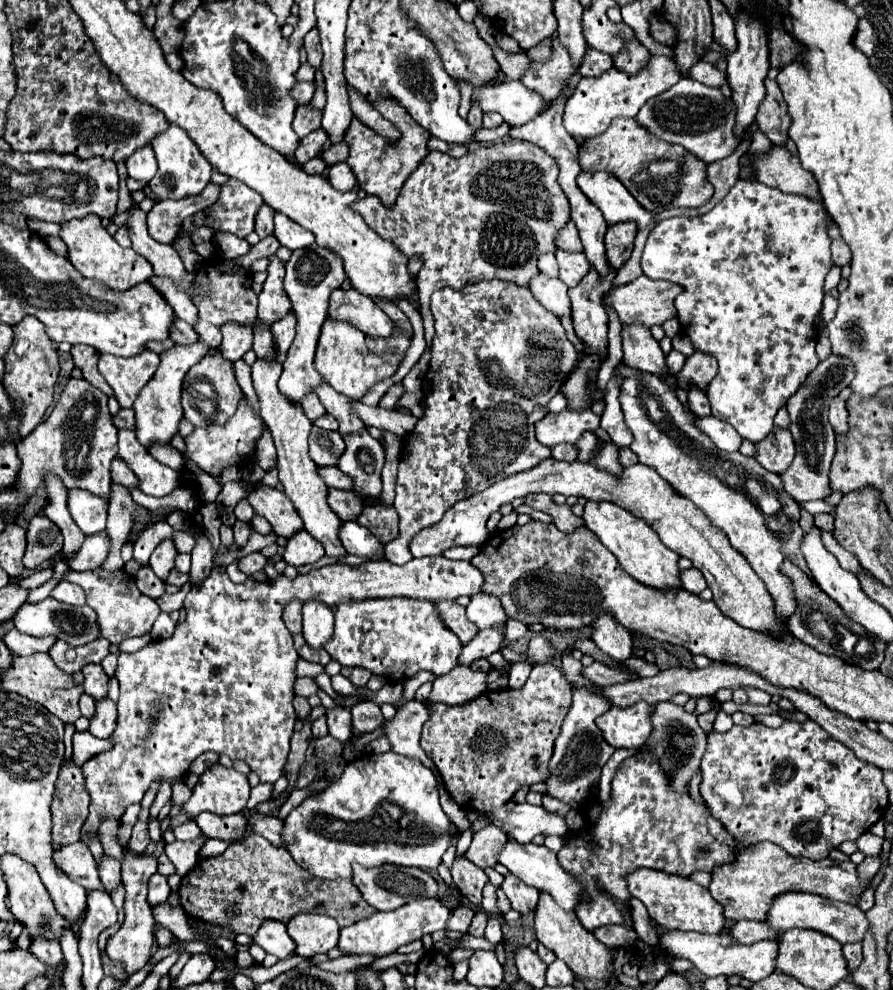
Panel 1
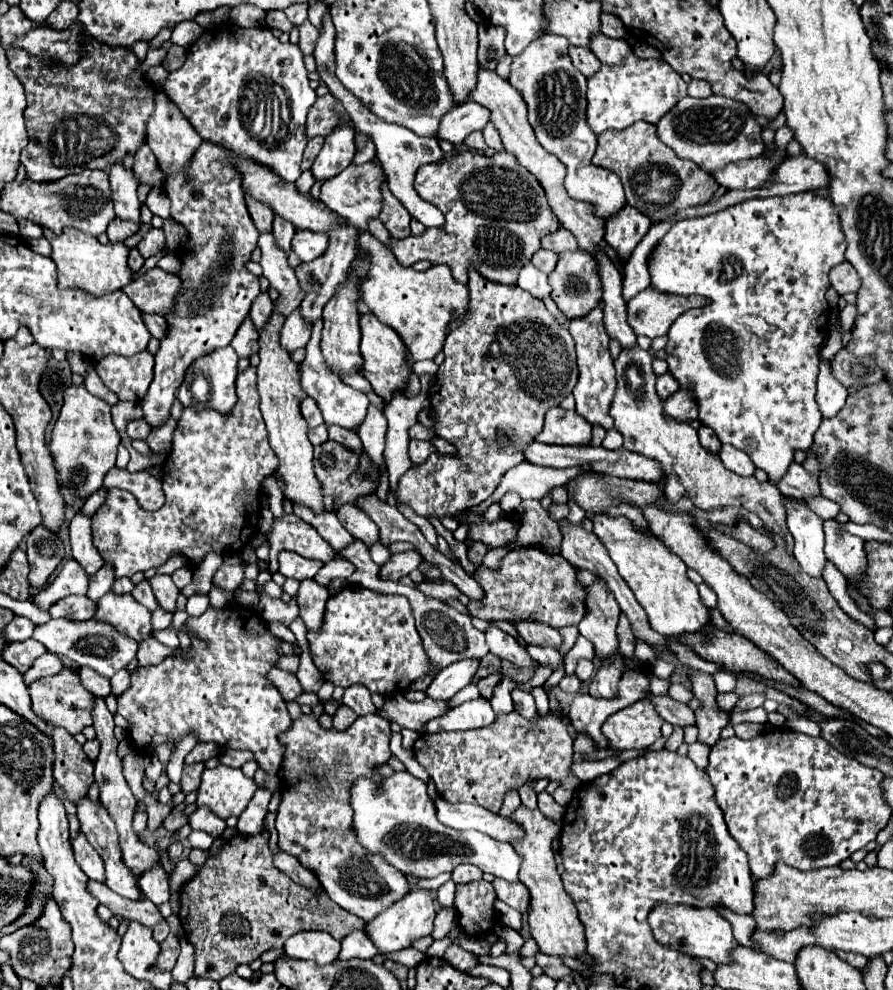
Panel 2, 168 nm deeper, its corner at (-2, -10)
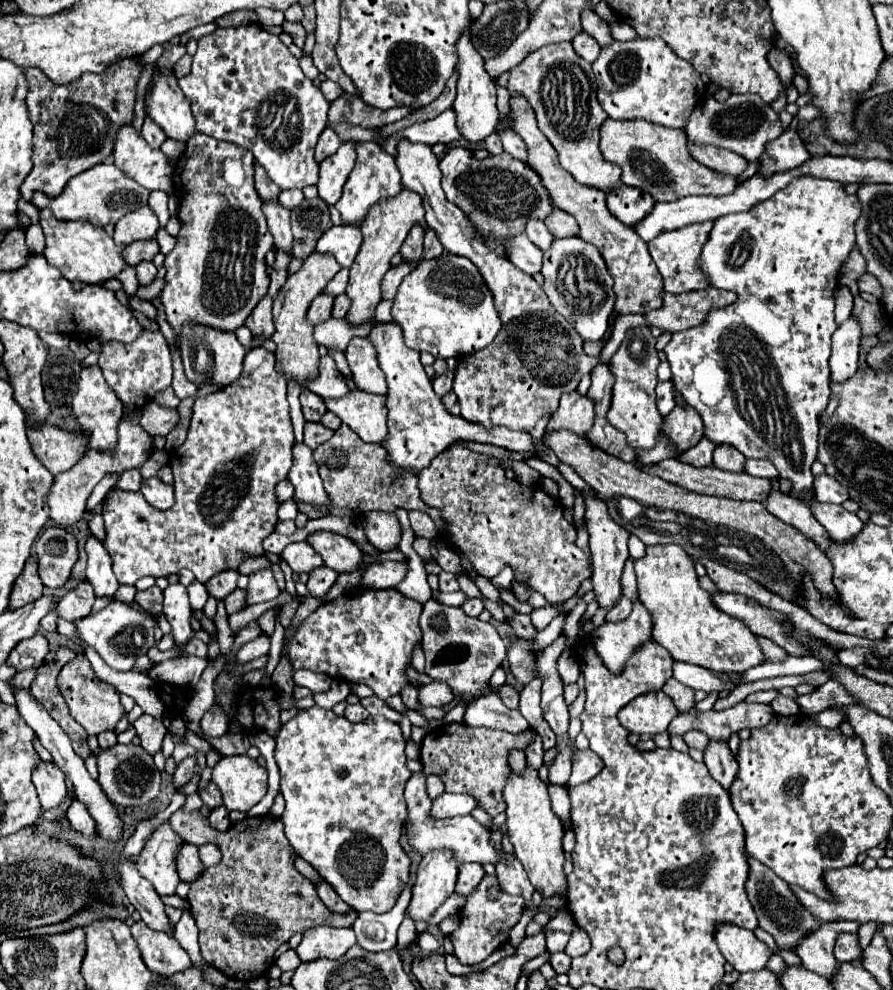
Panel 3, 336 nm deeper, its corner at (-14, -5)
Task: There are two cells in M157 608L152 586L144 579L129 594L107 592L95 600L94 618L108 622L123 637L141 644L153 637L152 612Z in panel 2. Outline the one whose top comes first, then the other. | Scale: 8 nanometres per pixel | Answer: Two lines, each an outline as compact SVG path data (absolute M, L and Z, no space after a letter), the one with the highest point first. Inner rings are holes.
M144 579L142 582L136 584L136 587L132 590L131 594L133 598L135 598L135 601L146 606L146 609L151 612L154 612L154 610L159 608L158 601L154 597L154 591L148 580Z
M107 592L107 594L103 594L102 598L95 600L94 618L108 622L119 634L123 634L123 637L129 637L131 641L136 641L137 644L144 643L148 638L153 637L152 612L146 609L146 606L135 601L131 593Z

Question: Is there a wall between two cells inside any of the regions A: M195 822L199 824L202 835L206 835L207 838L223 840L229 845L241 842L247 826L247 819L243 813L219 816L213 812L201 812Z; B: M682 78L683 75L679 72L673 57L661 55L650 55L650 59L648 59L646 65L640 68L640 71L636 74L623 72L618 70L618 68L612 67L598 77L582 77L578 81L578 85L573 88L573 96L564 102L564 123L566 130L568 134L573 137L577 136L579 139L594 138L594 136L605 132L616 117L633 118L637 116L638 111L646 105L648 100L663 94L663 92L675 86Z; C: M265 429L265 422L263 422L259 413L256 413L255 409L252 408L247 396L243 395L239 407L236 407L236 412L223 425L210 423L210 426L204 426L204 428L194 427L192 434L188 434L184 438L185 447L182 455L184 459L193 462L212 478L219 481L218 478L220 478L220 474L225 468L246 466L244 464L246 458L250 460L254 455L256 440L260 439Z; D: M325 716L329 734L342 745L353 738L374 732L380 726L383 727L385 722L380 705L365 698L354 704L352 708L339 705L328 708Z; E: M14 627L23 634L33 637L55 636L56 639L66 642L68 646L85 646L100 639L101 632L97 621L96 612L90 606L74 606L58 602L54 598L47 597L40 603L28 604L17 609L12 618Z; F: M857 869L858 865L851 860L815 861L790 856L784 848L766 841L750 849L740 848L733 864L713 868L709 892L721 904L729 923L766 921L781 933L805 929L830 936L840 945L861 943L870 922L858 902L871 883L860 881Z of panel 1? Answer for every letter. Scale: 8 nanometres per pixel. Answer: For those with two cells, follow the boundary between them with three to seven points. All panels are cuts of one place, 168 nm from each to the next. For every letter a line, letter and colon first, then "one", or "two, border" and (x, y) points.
A: one
B: one
C: one
D: two, border (351, 708), (351, 723), (351, 738)
E: one
F: two, border (857, 905), (824, 897), (816, 893), (788, 891), (778, 895), (771, 902), (766, 920)

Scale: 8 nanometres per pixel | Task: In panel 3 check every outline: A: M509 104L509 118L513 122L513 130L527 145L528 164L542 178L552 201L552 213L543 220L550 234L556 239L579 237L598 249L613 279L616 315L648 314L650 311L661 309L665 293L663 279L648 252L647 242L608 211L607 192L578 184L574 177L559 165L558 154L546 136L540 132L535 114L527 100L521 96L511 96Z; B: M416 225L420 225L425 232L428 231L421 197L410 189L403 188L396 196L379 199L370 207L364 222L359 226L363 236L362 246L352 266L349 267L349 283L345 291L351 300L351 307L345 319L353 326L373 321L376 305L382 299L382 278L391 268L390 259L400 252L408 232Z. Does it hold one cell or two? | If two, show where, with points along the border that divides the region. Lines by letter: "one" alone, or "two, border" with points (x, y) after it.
A: two, border (553, 207), (558, 206), (565, 210), (576, 221), (578, 236)
B: one

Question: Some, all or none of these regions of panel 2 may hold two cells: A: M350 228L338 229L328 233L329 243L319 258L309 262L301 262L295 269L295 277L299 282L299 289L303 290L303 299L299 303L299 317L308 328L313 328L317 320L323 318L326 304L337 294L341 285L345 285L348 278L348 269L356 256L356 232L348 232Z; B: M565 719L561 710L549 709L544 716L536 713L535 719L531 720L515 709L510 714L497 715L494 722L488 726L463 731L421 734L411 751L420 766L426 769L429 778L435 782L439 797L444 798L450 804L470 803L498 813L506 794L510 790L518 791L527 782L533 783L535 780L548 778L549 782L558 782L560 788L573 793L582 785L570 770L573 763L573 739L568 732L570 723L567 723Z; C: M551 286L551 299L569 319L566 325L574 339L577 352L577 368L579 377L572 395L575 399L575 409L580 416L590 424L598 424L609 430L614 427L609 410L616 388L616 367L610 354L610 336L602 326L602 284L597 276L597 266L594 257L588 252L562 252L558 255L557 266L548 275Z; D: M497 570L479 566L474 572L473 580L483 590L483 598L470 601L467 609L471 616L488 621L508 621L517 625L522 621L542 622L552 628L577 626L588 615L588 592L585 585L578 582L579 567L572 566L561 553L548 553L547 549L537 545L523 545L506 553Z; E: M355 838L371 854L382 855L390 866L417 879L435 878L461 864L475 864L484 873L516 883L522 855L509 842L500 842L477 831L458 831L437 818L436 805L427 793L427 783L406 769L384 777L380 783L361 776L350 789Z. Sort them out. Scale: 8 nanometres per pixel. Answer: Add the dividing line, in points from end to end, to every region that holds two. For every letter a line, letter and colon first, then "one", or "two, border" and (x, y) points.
A: one
B: one
C: two, border (599, 303), (584, 315), (573, 317), (569, 321)
D: one
E: one

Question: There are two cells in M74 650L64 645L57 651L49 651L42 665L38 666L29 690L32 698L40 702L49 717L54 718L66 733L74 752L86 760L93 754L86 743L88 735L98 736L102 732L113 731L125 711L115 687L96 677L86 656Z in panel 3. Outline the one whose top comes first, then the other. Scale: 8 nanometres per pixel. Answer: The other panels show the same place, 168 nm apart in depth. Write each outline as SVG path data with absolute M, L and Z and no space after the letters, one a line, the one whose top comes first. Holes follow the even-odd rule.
M64 645L57 651L49 651L42 665L38 666L29 690L32 698L40 702L43 709L49 713L49 717L54 718L55 723L58 723L59 728L66 733L74 752L86 760L93 754L86 743L88 733L70 715L68 703L61 695L57 683L61 669L77 657L77 652L74 650Z
M83 653L66 664L58 676L58 687L61 695L65 697L70 715L87 731L88 735L98 736L102 732L113 731L122 715L125 714L124 707L120 703L120 694L114 686L96 677L89 660Z

